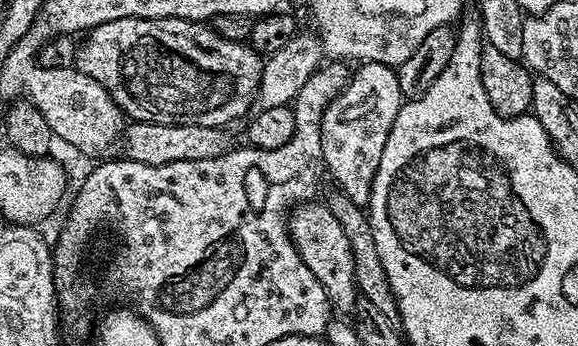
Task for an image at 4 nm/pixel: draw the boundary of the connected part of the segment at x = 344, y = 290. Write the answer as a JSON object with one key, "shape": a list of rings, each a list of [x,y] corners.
{"shape":[[[305,202],[297,204],[288,217],[288,234],[306,266],[310,266],[310,274],[322,282],[333,309],[340,314],[348,314],[356,307],[358,293],[354,278],[354,254],[350,250],[350,242],[338,223],[338,218],[328,209],[327,203]]]}

